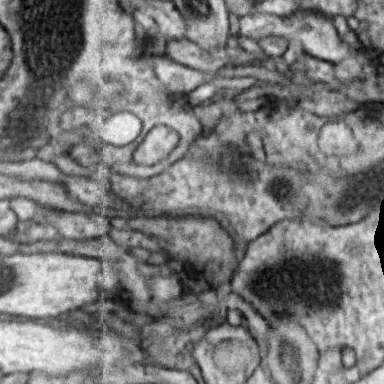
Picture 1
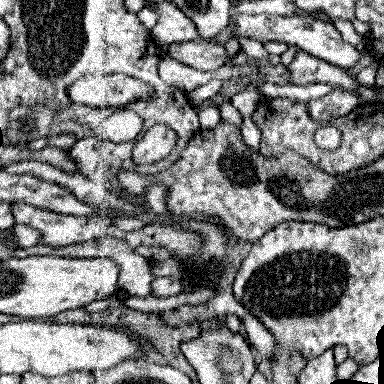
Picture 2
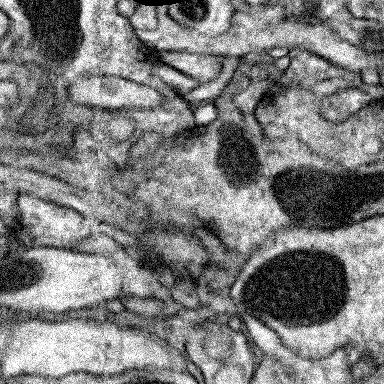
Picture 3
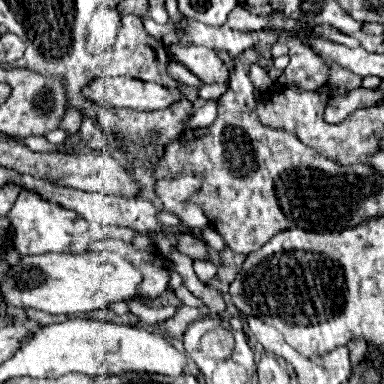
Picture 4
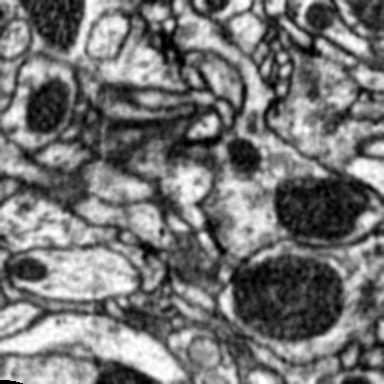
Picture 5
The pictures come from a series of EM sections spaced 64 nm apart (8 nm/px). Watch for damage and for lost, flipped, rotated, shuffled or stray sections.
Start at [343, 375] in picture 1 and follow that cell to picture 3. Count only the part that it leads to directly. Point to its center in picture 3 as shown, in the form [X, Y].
[364, 369]

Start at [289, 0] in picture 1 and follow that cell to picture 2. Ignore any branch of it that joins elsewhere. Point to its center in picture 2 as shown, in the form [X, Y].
[271, 6]

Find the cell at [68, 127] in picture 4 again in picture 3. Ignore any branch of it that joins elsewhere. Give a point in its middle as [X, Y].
[63, 135]

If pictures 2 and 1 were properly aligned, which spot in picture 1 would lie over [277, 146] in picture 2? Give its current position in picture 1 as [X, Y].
[281, 143]

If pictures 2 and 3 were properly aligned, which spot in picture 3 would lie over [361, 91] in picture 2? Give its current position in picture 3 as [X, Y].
[367, 88]

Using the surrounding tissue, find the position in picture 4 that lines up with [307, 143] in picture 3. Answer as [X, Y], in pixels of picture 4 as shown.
[305, 143]

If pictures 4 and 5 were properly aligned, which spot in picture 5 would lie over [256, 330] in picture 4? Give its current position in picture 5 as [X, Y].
[244, 343]

